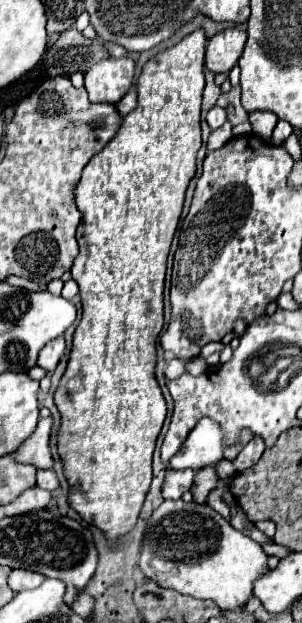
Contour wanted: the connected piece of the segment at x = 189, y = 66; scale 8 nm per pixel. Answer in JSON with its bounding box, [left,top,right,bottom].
[53,30,207,546]

